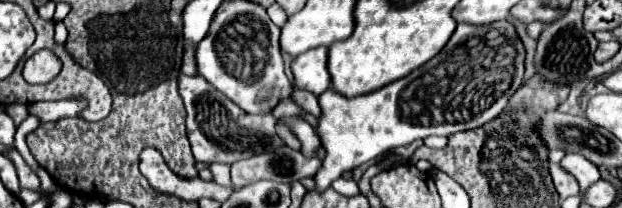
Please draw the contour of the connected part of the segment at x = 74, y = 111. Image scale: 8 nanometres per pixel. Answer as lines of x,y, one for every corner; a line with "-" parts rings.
81,96
69,98
69,100
53,100
53,102
35,102
29,104
29,116
39,118
41,124
55,122
61,118
77,118
87,108
87,100

